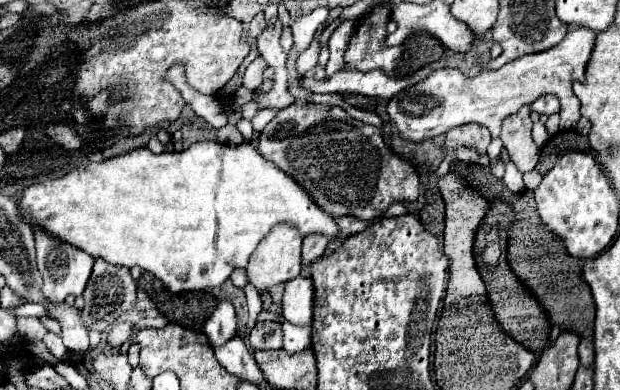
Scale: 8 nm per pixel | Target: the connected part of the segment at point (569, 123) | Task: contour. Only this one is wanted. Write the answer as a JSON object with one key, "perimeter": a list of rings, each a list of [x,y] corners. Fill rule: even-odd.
{"perimeter":[[[575,27],[565,39],[535,55],[523,55],[497,71],[485,71],[475,77],[465,77],[457,69],[439,69],[429,75],[425,81],[417,83],[411,91],[403,91],[395,95],[389,105],[389,117],[401,131],[403,139],[423,141],[447,133],[451,127],[463,123],[481,123],[485,125],[493,137],[501,133],[501,121],[507,115],[517,113],[523,105],[531,105],[543,95],[557,95],[560,101],[560,131],[574,130],[581,119],[579,99],[575,97],[571,85],[575,81],[583,81],[583,73],[587,61],[591,57],[591,49],[595,45],[597,31]]]}

